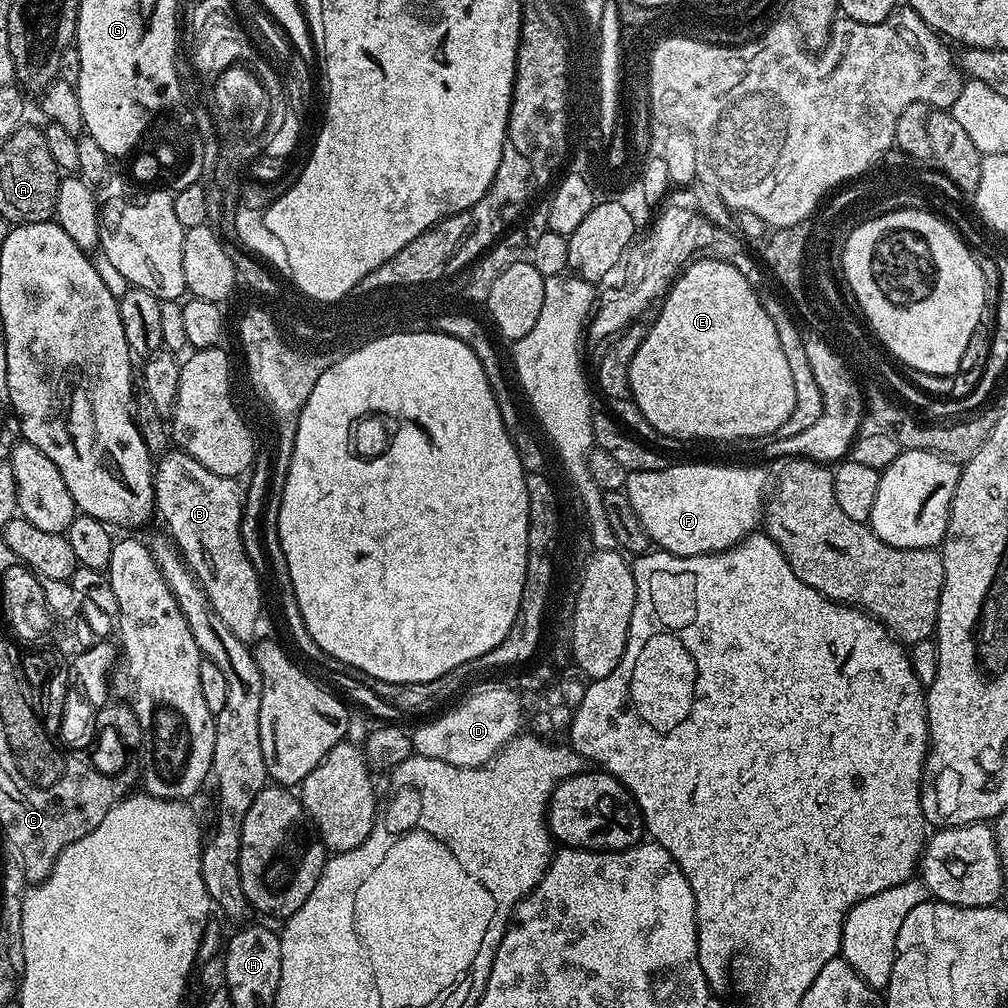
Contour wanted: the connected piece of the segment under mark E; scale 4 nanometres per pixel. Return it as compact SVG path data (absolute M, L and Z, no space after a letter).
M696 264L696 268L692 268L692 272L688 272L688 276L684 276L684 280L680 280L680 284L676 284L676 292L672 293L672 300L668 302L668 308L664 308L664 316L660 316L660 324L656 324L656 328L652 328L652 336L647 336L638 346L628 371L630 399L635 404L636 409L642 413L645 422L652 428L653 433L659 434L661 432L662 435L673 436L676 440L752 440L755 436L771 437L778 430L778 426L782 426L782 422L786 422L786 418L790 418L790 410L794 410L794 377L790 375L786 354L782 354L782 342L778 342L778 330L774 330L774 322L770 322L770 314L766 314L761 293L756 293L752 289L753 286L751 279L740 280L740 276L736 276L736 272L732 272L732 268L724 268L724 264Z

